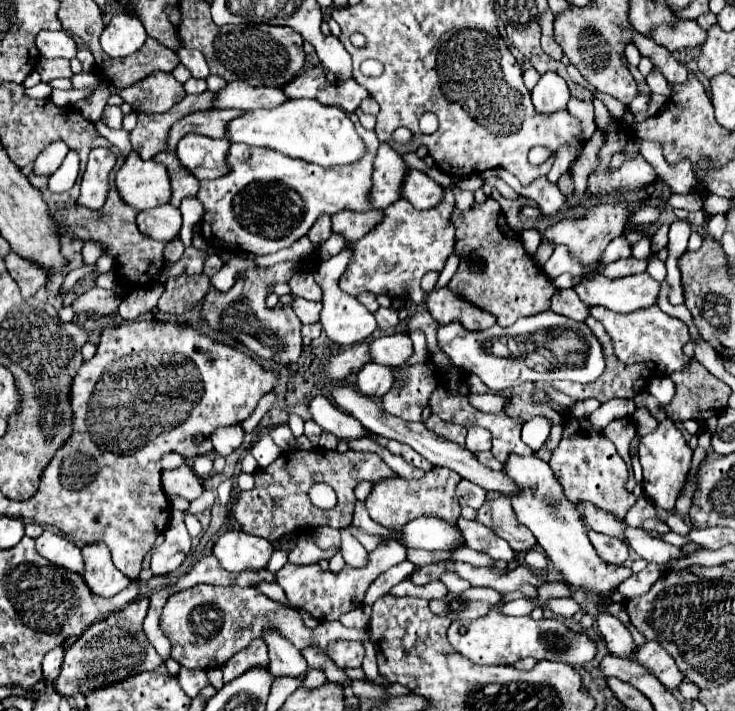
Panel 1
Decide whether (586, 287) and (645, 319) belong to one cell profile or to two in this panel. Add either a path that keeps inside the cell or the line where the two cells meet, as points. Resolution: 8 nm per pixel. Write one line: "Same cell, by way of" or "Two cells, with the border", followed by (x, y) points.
Two cells, with the border (588, 306), (602, 306), (603, 308), (612, 310), (613, 312), (628, 314), (640, 309), (645, 309), (647, 306), (656, 305)

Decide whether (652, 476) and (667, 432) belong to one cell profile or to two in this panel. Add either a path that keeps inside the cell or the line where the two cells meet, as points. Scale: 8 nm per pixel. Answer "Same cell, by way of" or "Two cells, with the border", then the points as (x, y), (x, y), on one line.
Same cell, by way of (666, 451)

